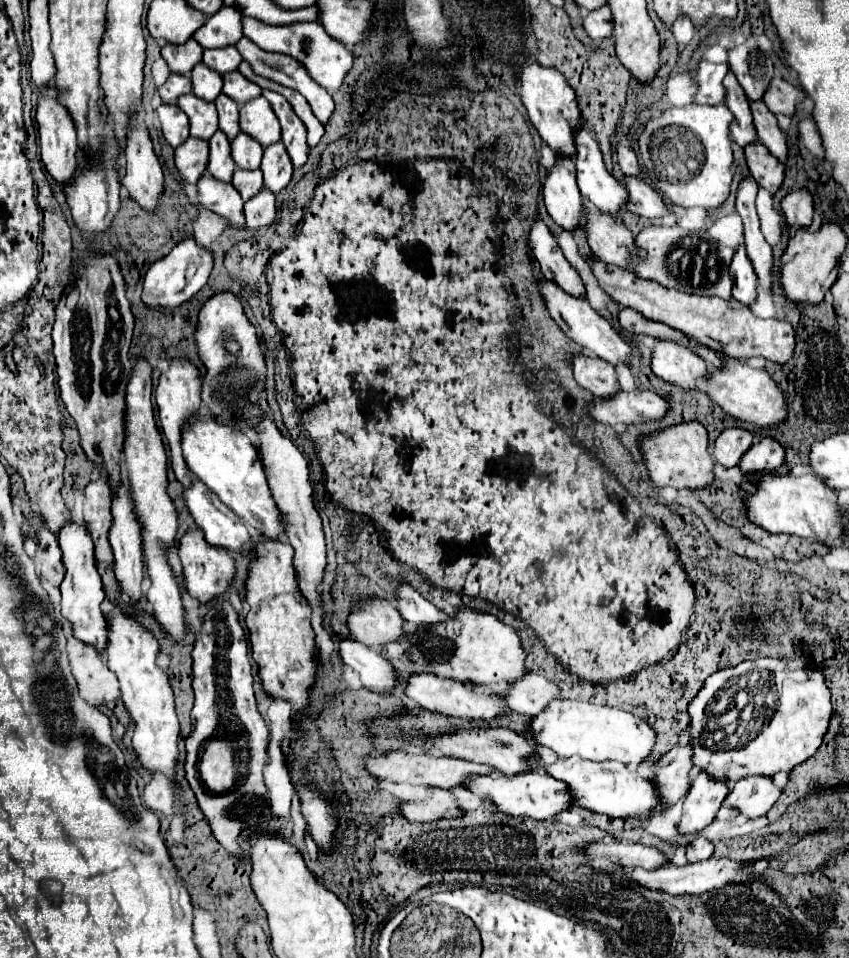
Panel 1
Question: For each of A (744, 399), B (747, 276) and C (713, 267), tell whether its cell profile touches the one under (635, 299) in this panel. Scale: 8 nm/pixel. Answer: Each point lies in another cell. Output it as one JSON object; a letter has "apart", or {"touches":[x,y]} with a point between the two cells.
{"A":{"touches":[728,355]},"B":{"touches":[739,301]},"C":{"touches":[676,289]}}

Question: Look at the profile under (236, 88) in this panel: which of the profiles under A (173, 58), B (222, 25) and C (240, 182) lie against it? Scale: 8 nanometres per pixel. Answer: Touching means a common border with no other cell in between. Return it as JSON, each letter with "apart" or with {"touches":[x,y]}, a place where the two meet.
{"A":"apart","B":"apart","C":"apart"}

